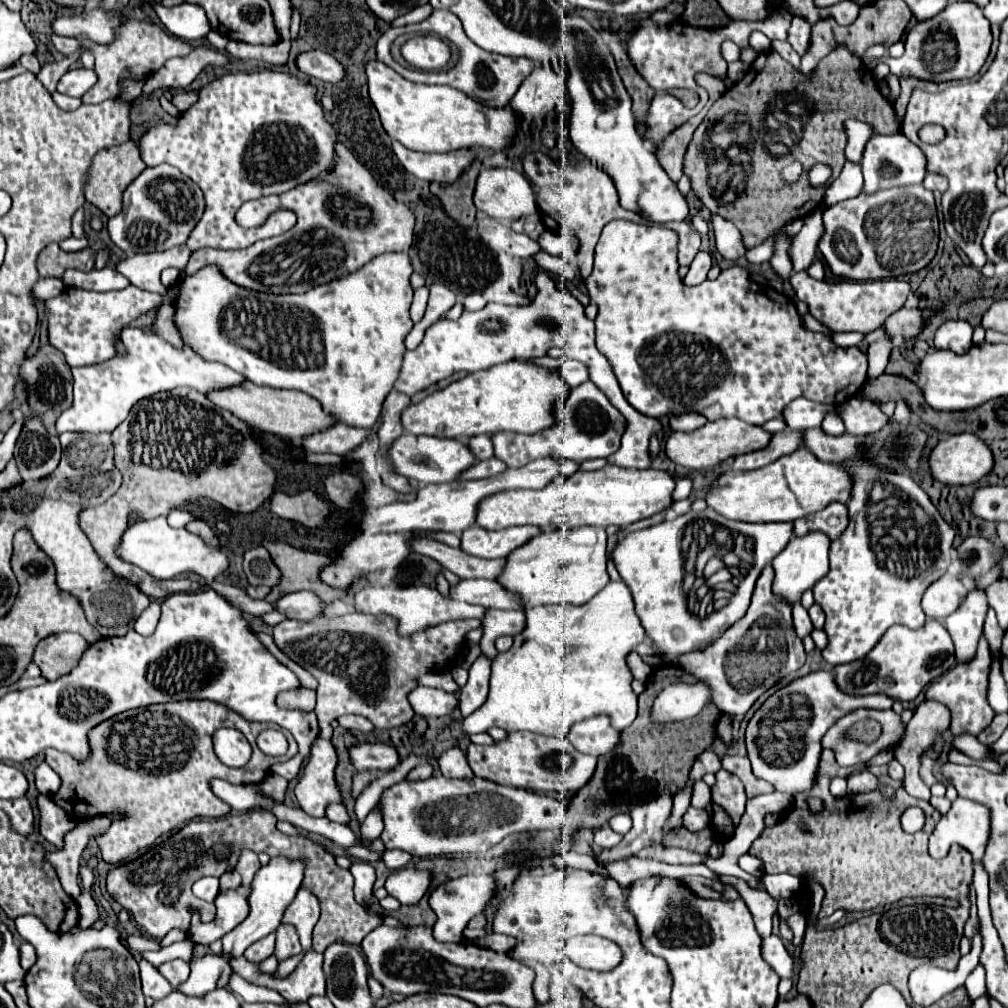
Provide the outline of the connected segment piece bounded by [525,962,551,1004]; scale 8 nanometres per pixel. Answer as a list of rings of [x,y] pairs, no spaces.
[[[525,962],[525,964],[533,966],[533,968],[535,968],[535,972],[537,972],[537,978],[535,978],[535,982],[533,982],[533,994],[535,994],[537,1004],[541,1004],[541,1002],[549,1002],[549,1000],[551,1000],[551,996],[549,996],[549,992],[547,992],[547,984],[549,984],[547,970],[545,970],[543,966],[535,964],[535,962]]]

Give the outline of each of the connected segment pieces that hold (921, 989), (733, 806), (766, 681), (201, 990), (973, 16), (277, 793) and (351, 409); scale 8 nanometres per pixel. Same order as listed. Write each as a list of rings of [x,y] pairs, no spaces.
[[[981,922],[975,924],[975,934],[971,938],[971,952],[961,958],[959,968],[955,972],[943,972],[943,969],[933,964],[923,964],[913,970],[909,976],[908,987],[915,1004],[927,1007],[937,1002],[944,996],[961,986],[967,978],[967,974],[977,966],[979,954],[983,948],[983,936],[981,936]]]
[[[719,770],[717,784],[711,788],[711,798],[715,804],[725,808],[725,812],[731,816],[733,824],[737,826],[741,814],[745,812],[745,802],[747,802],[741,780],[735,774],[729,774],[727,770]]]
[[[765,566],[755,584],[749,612],[705,650],[695,650],[679,658],[679,666],[683,664],[685,672],[707,684],[707,694],[721,712],[745,716],[765,690],[769,690],[779,678],[799,670],[805,662],[801,638],[795,634],[791,622],[791,604],[775,598],[775,592],[771,590],[773,578],[775,574],[771,566]]]
[[[207,954],[191,962],[191,976],[187,978],[187,982],[177,986],[177,990],[189,996],[203,996],[209,990],[227,986],[231,972],[233,970],[229,968],[227,956]]]
[[[955,2],[949,4],[939,16],[915,24],[907,34],[905,54],[901,58],[887,56],[883,58],[883,64],[887,64],[891,68],[891,74],[895,76],[915,76],[933,82],[961,80],[973,78],[981,70],[981,66],[989,56],[989,48],[991,48],[991,30],[981,8],[971,2]]]
[[[269,774],[269,776],[259,784],[259,787],[263,794],[270,795],[274,800],[283,802],[288,781],[279,775]]]
[[[389,252],[367,262],[347,278],[315,286],[305,294],[277,296],[235,286],[229,278],[223,278],[219,266],[205,266],[173,284],[177,288],[173,320],[183,342],[189,344],[191,350],[197,350],[203,360],[227,364],[259,386],[301,390],[319,400],[323,410],[331,410],[341,424],[371,428],[377,422],[385,396],[395,386],[407,350],[403,338],[413,328],[409,318],[413,300],[413,288],[409,286],[411,272],[413,268],[407,254]]]

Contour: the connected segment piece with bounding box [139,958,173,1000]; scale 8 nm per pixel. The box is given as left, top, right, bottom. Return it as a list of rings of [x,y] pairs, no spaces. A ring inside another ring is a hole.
[[[145,958],[139,962],[141,966],[141,982],[143,982],[143,994],[151,996],[155,1000],[165,998],[169,992],[173,992],[173,986],[163,978],[163,974]]]

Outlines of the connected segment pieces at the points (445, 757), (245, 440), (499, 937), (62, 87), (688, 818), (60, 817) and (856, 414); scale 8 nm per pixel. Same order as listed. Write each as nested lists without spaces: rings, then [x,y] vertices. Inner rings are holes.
[[[459,744],[441,752],[439,768],[441,768],[441,774],[449,776],[449,778],[471,778],[473,776],[471,768],[467,764],[467,758],[465,758],[465,752],[461,750]]]
[[[187,386],[175,388],[159,398],[143,400],[145,402],[137,402],[129,416],[111,432],[115,466],[123,474],[121,488],[101,506],[79,512],[79,526],[91,540],[101,562],[113,570],[113,574],[127,578],[145,596],[159,600],[173,592],[191,592],[197,584],[185,578],[155,580],[115,556],[115,544],[129,526],[127,514],[131,510],[137,510],[143,520],[150,520],[164,515],[169,503],[177,508],[175,503],[211,498],[231,512],[253,512],[277,490],[275,472],[263,462],[261,446],[251,438],[251,430],[245,422],[217,408],[203,394]]]
[[[487,934],[485,938],[473,940],[473,944],[495,950],[495,952],[507,952],[507,950],[511,950],[515,946],[515,942],[517,942],[515,938],[511,940],[511,936],[503,936],[503,934]]]
[[[73,68],[69,70],[69,74],[61,76],[57,84],[57,92],[73,96],[73,98],[81,98],[87,90],[91,90],[91,86],[95,86],[95,82],[97,82],[97,76],[93,70]]]
[[[689,806],[687,814],[683,816],[683,826],[691,832],[697,832],[697,830],[703,830],[709,826],[709,814],[705,810],[697,810],[693,806]]]
[[[39,794],[37,796],[37,808],[39,808],[39,832],[41,832],[41,836],[47,842],[61,848],[65,832],[71,830],[75,822],[71,822],[71,816],[65,816],[65,812],[59,806],[55,806],[49,796]]]
[[[853,398],[851,402],[839,406],[839,414],[845,422],[847,434],[853,436],[877,434],[887,424],[887,416],[879,410],[879,404],[861,402],[861,398]]]

